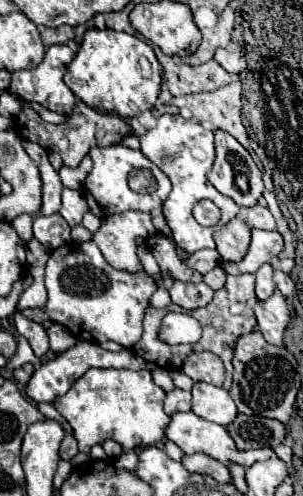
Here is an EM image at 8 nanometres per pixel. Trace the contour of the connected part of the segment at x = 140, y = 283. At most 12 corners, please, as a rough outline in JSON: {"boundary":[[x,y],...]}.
{"boundary":[[95,242],[49,254],[43,308],[79,340],[143,334],[159,288],[147,272],[111,268]]}

